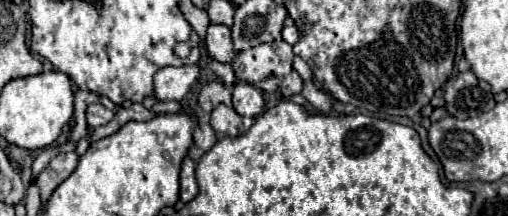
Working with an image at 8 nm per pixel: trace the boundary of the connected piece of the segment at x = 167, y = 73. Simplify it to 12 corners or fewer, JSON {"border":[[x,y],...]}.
{"border":[[197,65],[159,69],[157,101],[181,101],[197,77]]}

